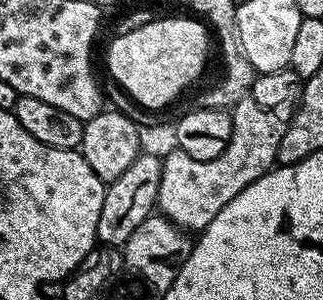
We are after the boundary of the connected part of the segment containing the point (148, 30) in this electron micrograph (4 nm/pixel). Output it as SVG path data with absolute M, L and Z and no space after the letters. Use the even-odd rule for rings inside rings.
M190 17L159 18L117 35L108 44L108 72L140 107L151 112L162 111L162 106L169 105L182 90L189 89L202 76L213 42L208 27L198 17Z

